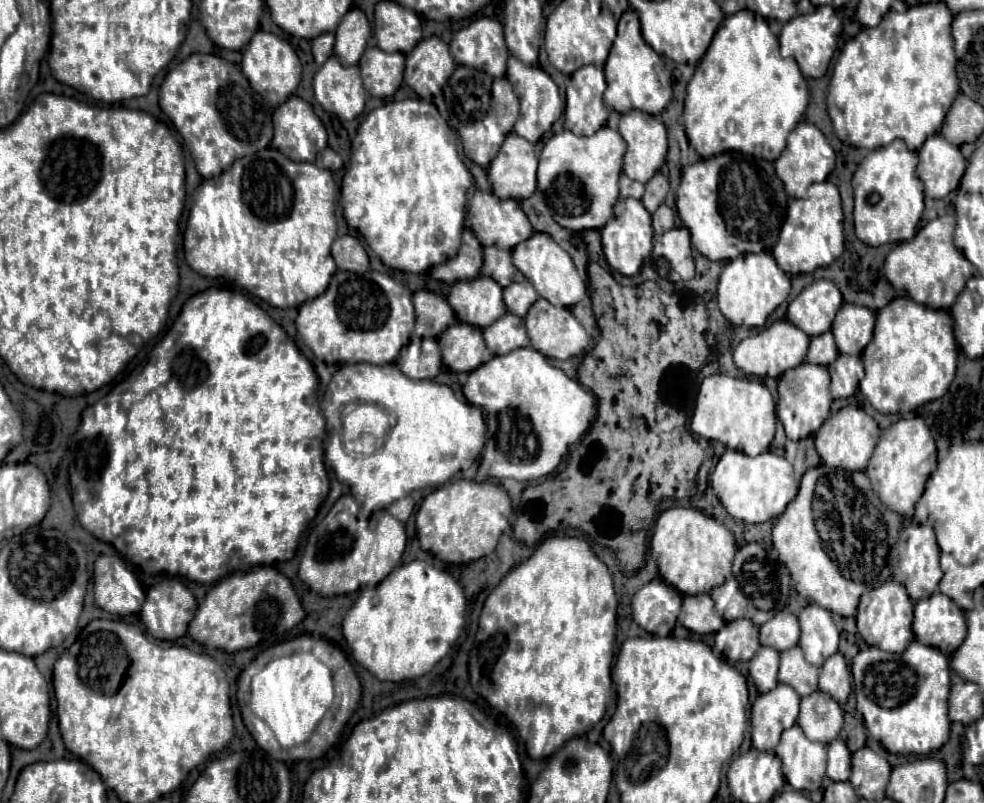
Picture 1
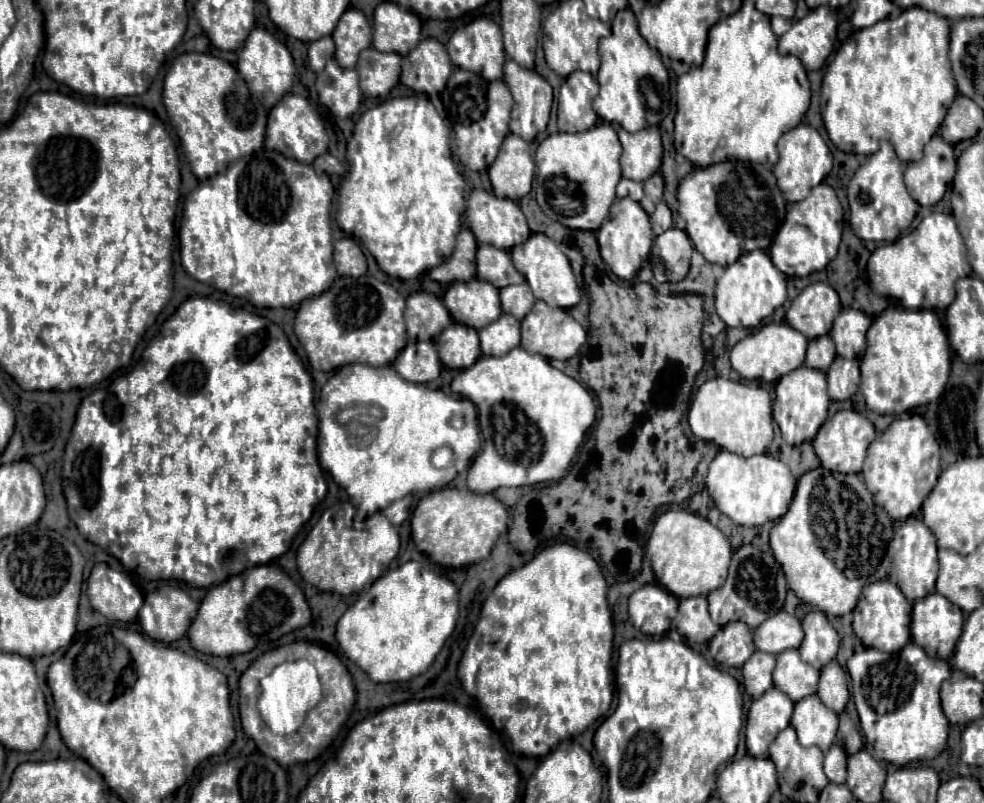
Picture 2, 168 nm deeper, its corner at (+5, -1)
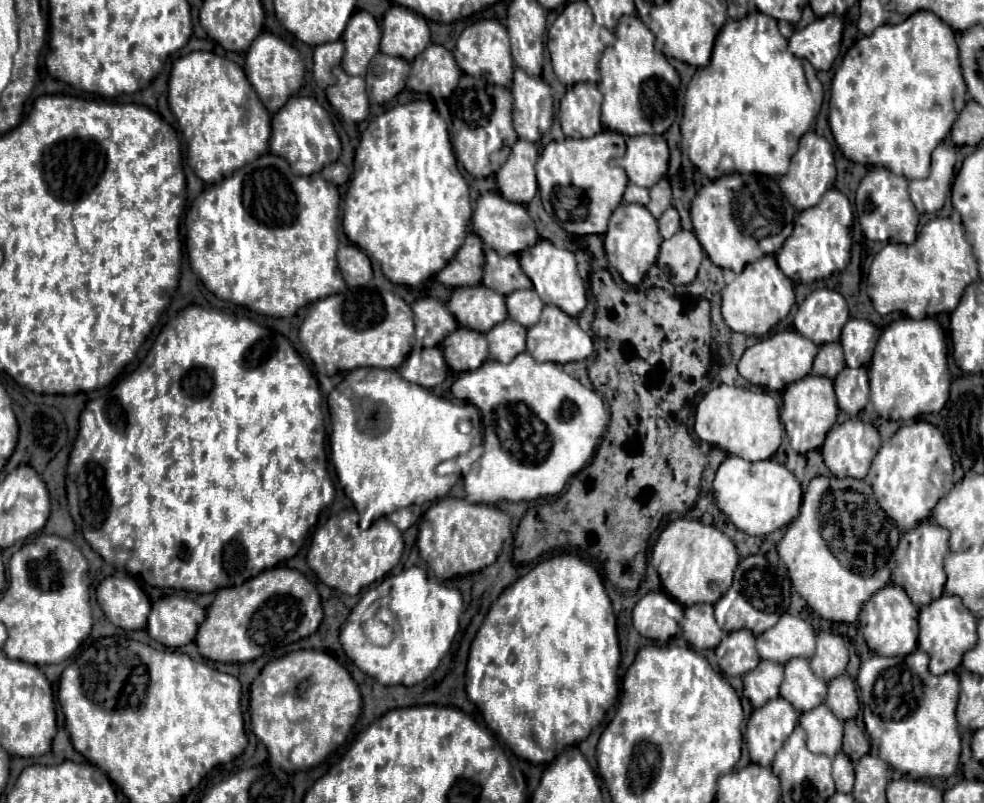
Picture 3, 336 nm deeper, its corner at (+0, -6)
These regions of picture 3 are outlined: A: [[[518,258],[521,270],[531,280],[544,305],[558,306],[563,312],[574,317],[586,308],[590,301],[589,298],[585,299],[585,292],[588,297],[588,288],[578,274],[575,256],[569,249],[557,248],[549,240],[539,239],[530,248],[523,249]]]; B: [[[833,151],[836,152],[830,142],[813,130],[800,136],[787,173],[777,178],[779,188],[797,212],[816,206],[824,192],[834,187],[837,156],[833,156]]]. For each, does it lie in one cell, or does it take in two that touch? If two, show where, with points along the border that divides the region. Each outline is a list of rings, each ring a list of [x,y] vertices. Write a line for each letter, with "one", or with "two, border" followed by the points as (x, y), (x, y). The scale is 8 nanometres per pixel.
A: one
B: one

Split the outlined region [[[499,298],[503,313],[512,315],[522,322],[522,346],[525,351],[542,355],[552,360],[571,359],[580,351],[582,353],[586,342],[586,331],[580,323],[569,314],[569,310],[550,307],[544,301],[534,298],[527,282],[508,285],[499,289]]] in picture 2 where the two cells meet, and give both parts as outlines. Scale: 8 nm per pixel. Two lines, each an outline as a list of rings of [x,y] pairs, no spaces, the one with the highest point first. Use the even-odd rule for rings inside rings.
[[[527,282],[502,287],[499,298],[503,313],[512,315],[519,322],[529,315],[537,300]]]
[[[536,300],[534,307],[522,321],[522,346],[525,351],[542,355],[552,360],[571,359],[580,351],[586,342],[586,331],[580,323],[569,314],[569,310],[550,307],[544,301]]]

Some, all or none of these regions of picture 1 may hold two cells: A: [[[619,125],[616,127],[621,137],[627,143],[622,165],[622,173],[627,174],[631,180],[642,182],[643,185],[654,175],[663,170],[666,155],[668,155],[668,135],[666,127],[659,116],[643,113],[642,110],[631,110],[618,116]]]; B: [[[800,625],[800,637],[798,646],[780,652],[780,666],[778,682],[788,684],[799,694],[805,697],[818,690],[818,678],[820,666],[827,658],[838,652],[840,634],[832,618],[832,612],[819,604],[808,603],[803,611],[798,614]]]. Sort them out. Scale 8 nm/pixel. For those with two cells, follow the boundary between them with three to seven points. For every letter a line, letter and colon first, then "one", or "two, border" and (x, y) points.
A: one
B: two, border (798, 644), (802, 649), (804, 657), (819, 667)

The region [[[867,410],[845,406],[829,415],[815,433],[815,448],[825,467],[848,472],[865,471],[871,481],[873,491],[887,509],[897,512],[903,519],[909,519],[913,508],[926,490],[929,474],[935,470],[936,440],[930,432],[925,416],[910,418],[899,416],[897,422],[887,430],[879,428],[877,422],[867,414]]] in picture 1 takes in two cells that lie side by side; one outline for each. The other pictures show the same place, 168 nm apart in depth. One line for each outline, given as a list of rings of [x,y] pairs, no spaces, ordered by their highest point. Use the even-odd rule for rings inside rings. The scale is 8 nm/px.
[[[852,405],[845,406],[826,418],[826,422],[814,435],[814,445],[821,458],[821,464],[831,469],[842,469],[848,472],[866,470],[882,430],[882,426],[879,428],[877,422],[867,413],[867,410],[853,408]]]
[[[899,416],[895,420],[897,422],[893,426],[881,430],[873,455],[867,463],[865,475],[869,477],[873,491],[884,506],[897,512],[903,519],[909,519],[910,514],[907,512],[912,515],[915,504],[922,498],[929,474],[935,470],[935,454],[940,454],[940,450],[935,448],[936,440],[925,416]]]

